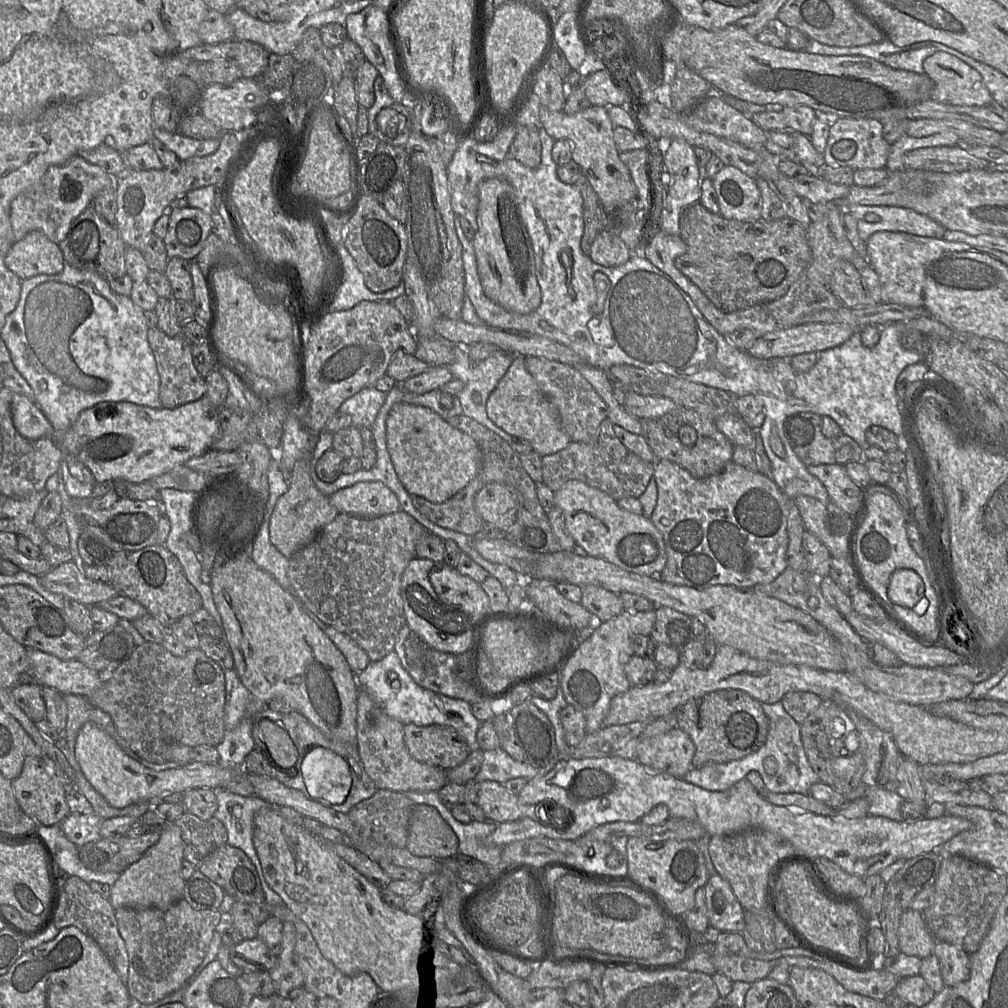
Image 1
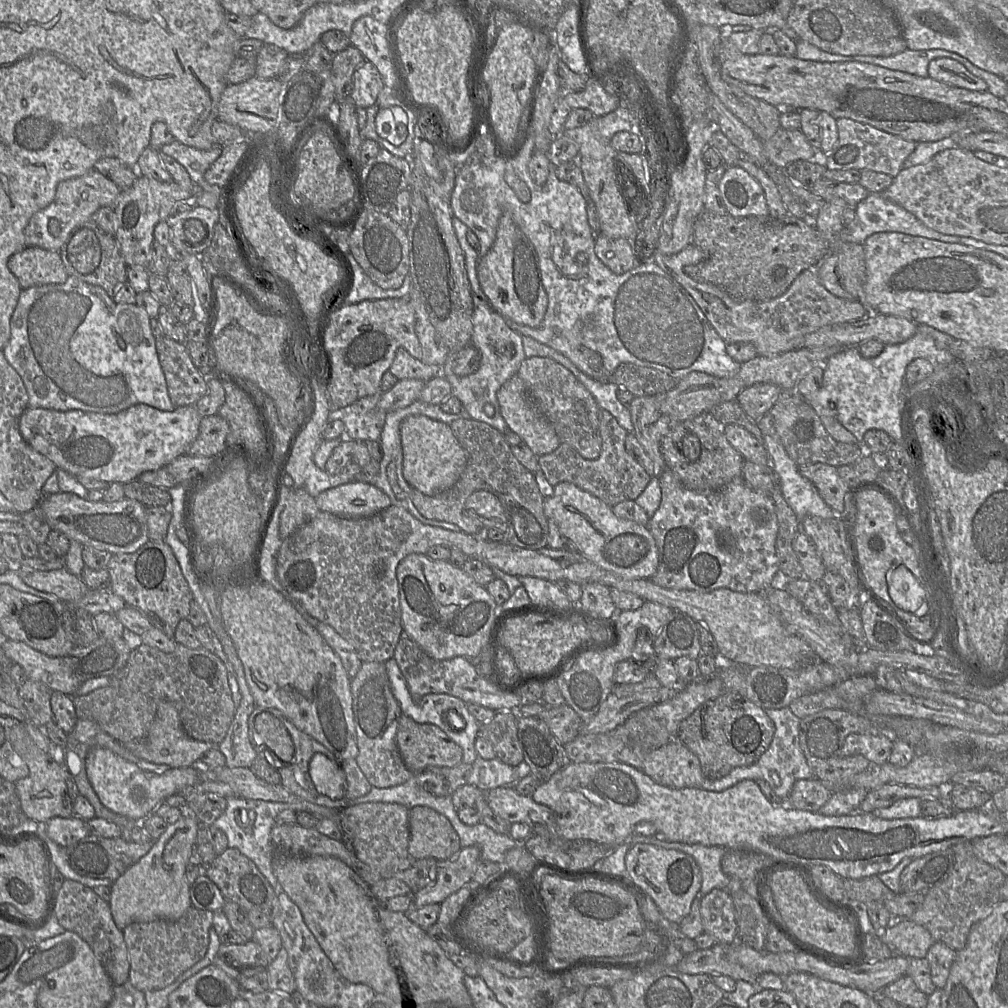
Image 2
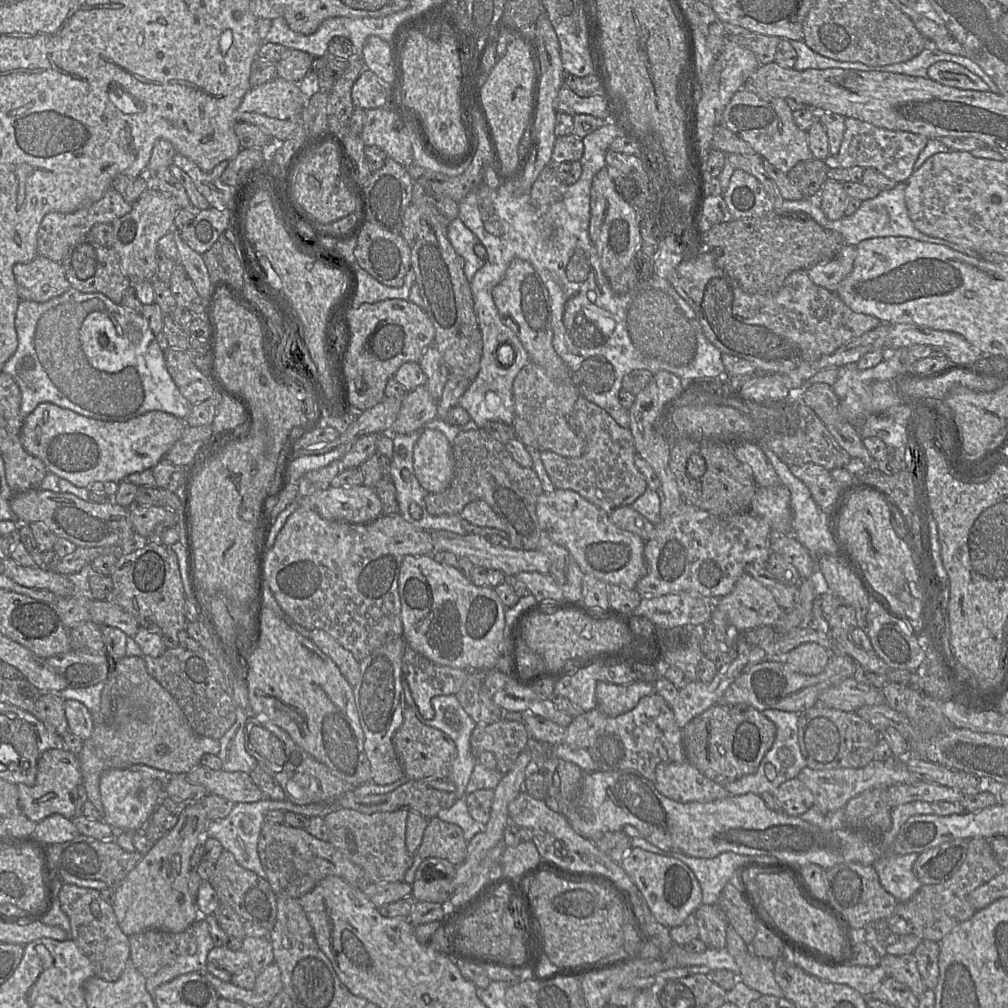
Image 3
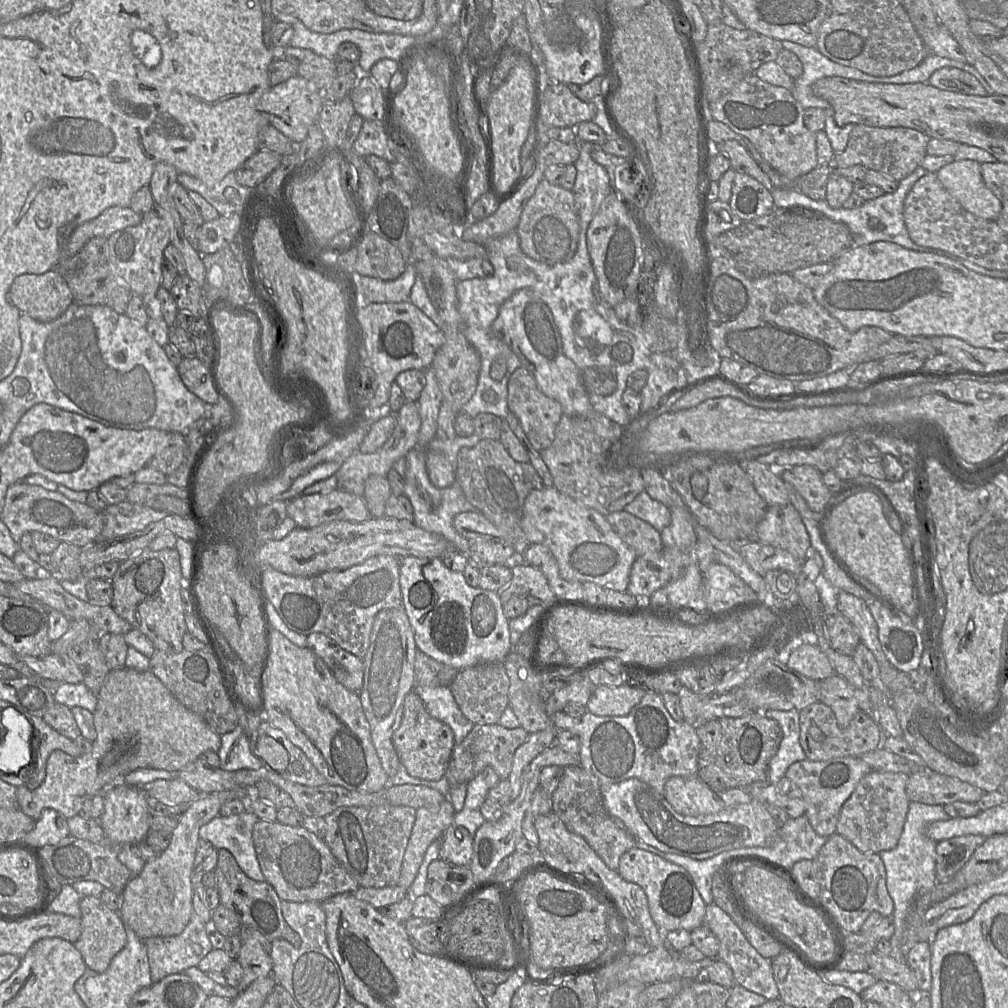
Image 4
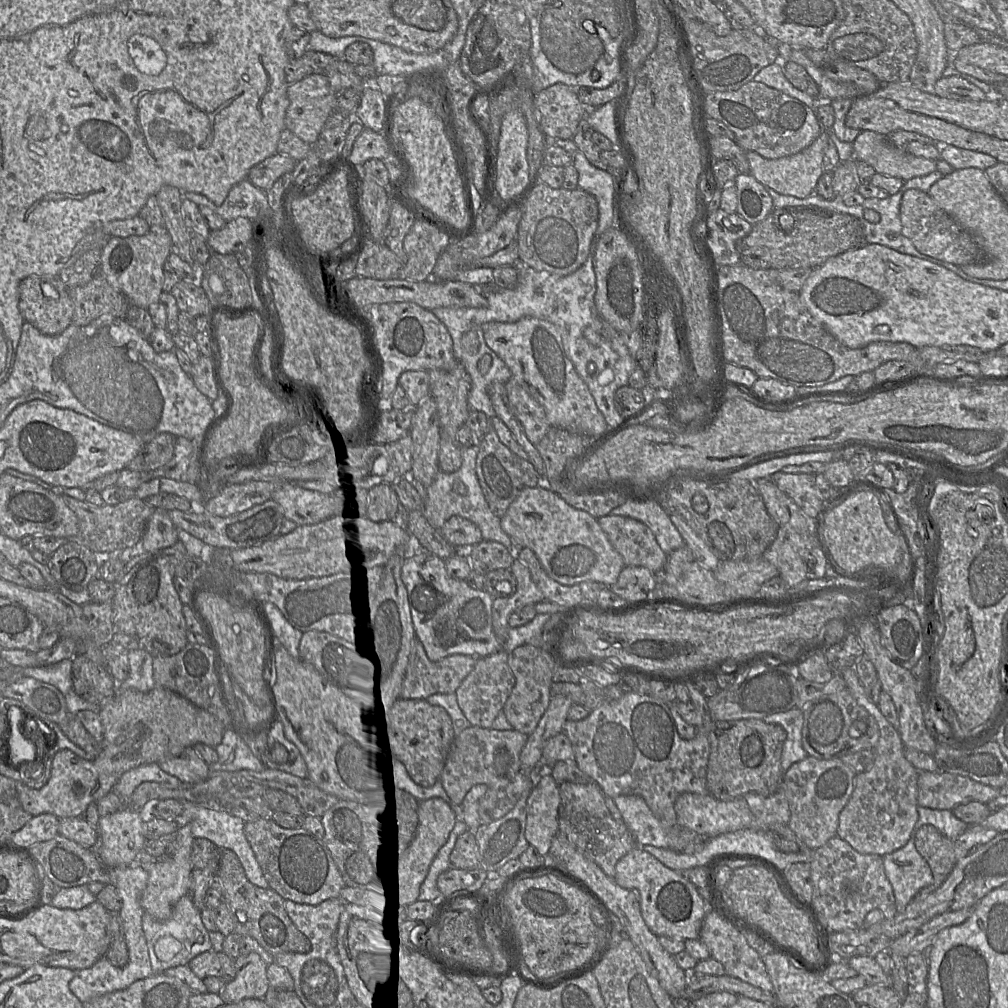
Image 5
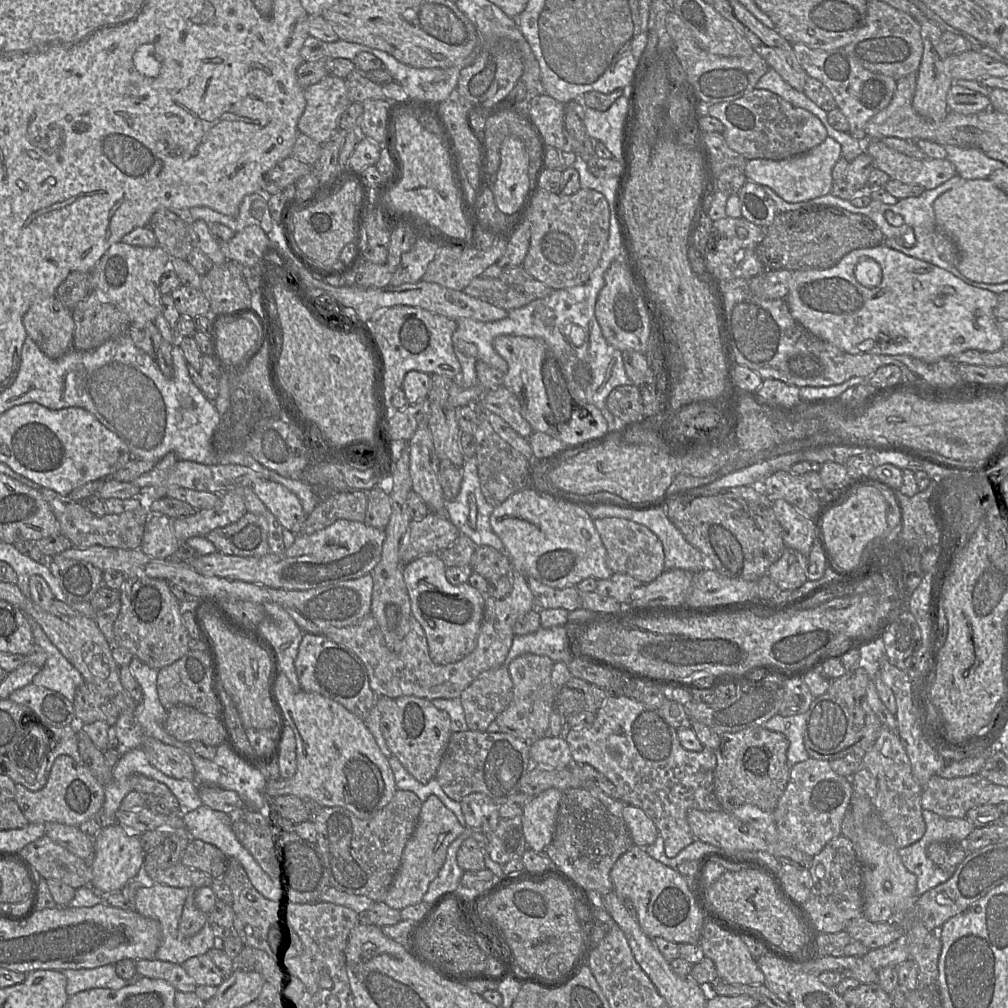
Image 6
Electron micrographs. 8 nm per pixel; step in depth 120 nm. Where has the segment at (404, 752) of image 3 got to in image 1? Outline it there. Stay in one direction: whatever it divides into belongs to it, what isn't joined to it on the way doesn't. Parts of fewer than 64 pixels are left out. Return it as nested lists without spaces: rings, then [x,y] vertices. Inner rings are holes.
[[[405,724],[404,742],[409,754],[417,761],[443,770],[462,764],[470,754],[465,740],[453,727],[432,724]]]

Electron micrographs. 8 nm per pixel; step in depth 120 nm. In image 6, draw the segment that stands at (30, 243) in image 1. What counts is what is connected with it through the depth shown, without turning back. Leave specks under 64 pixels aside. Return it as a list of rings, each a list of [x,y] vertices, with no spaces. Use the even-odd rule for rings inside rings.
[[[55,295],[48,297],[40,297],[33,301],[22,319],[27,336],[36,340],[35,343],[41,351],[50,359],[58,359],[73,349],[73,335],[74,335],[74,320],[72,311],[66,308]]]

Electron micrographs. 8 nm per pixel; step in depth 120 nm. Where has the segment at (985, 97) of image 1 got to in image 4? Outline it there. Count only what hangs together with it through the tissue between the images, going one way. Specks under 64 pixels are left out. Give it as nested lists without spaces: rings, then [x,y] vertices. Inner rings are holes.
[[[953,67],[936,70],[927,83],[940,90],[965,95],[987,96],[986,90],[973,75]]]

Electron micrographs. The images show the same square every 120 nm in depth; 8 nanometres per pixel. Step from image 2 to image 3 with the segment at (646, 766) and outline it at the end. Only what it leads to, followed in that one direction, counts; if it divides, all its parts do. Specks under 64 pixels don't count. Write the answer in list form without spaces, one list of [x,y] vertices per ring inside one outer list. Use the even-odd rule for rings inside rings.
[[[687,760],[658,764],[652,783],[663,796],[679,803],[707,803],[731,796],[724,786],[705,777]]]

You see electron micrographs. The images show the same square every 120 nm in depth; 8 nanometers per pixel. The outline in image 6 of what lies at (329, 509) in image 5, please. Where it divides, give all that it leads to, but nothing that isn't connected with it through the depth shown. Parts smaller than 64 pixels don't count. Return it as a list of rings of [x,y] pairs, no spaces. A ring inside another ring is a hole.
[[[267,479],[254,482],[252,490],[285,529],[295,534],[300,532],[307,516],[294,493]]]

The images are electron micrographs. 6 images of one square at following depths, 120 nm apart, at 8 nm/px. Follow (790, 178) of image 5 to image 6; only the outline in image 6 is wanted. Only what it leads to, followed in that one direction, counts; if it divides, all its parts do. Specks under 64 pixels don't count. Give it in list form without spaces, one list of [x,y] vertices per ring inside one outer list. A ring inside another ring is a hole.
[[[827,138],[807,153],[782,160],[747,160],[744,174],[761,186],[768,186],[782,199],[790,203],[804,202],[828,195],[833,185],[832,169],[842,156],[841,145],[833,138]]]

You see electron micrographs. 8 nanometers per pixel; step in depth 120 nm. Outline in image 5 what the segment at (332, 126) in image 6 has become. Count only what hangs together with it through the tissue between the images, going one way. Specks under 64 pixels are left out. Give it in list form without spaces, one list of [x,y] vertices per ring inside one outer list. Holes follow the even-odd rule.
[[[312,74],[287,88],[289,106],[285,116],[285,127],[309,145],[315,145],[322,128],[334,111],[336,93],[324,74]]]

